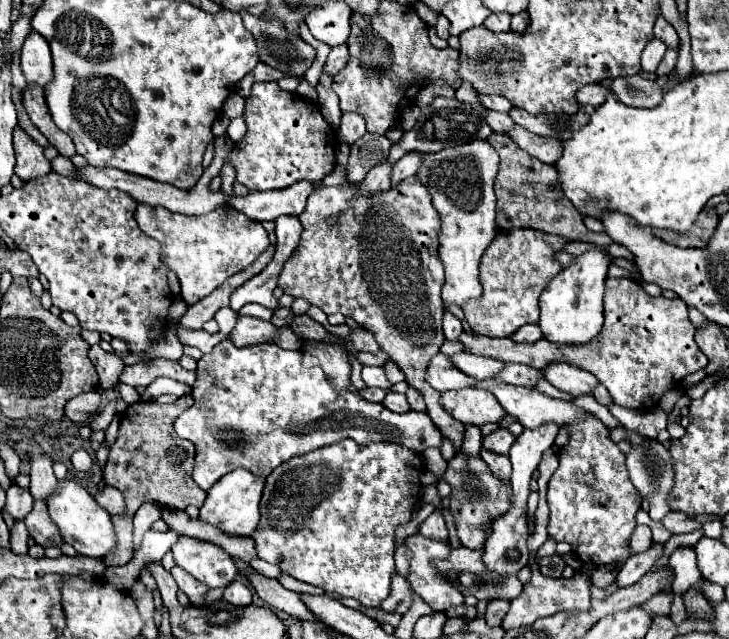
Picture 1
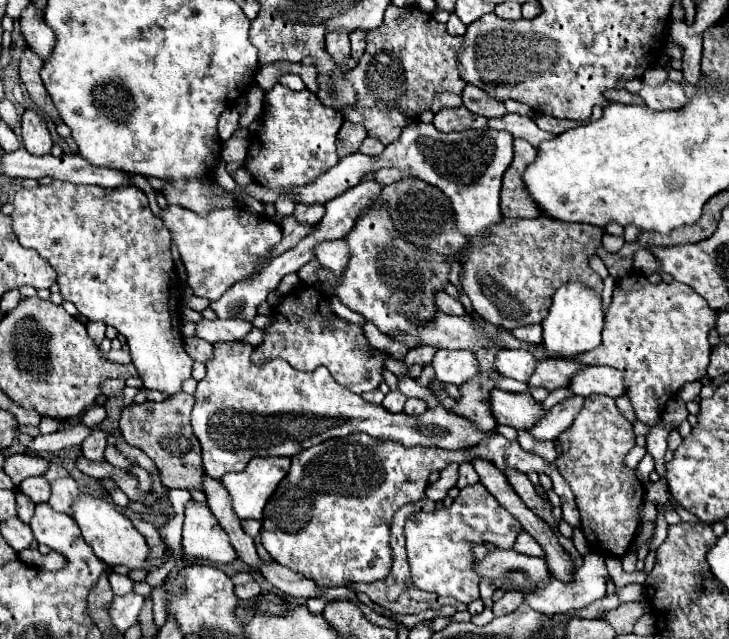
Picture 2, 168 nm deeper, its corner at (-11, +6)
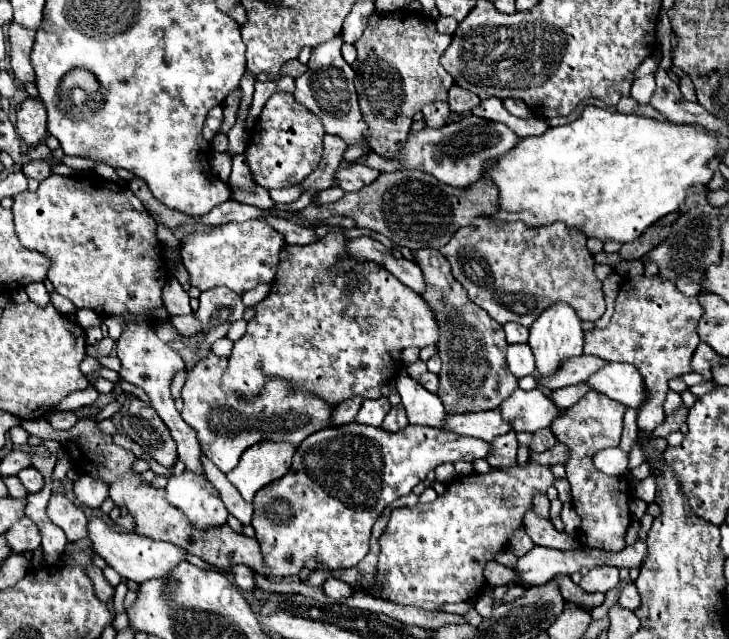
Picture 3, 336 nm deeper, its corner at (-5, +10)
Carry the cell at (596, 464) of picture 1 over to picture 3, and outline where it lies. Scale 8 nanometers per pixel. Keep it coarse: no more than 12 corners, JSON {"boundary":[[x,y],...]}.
{"boundary":[[590,390],[552,424],[570,448],[578,540],[620,552],[630,484],[592,458],[616,448],[624,404]]}

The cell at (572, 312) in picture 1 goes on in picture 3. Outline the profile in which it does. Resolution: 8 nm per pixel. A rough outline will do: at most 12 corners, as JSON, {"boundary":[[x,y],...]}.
{"boundary":[[556,302],[530,326],[540,376],[580,356],[576,312]]}

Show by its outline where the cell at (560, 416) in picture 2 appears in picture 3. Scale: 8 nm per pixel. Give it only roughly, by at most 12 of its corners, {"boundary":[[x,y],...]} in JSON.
{"boundary":[[566,386],[552,390],[552,400],[562,410],[574,406],[590,386]]}

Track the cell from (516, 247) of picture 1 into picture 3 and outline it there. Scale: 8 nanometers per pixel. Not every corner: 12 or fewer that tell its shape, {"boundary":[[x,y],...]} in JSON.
{"boundary":[[484,218],[440,252],[470,300],[528,328],[606,310],[586,236]]}

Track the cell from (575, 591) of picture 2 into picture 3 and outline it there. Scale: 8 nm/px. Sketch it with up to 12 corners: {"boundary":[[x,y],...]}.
{"boundary":[[600,566],[582,576],[586,592],[608,592],[620,582],[618,570]]}

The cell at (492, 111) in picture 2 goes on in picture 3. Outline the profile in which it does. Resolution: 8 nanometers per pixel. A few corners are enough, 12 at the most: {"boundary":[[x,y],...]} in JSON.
{"boundary":[[460,86],[448,92],[452,112],[470,112],[480,98]]}

